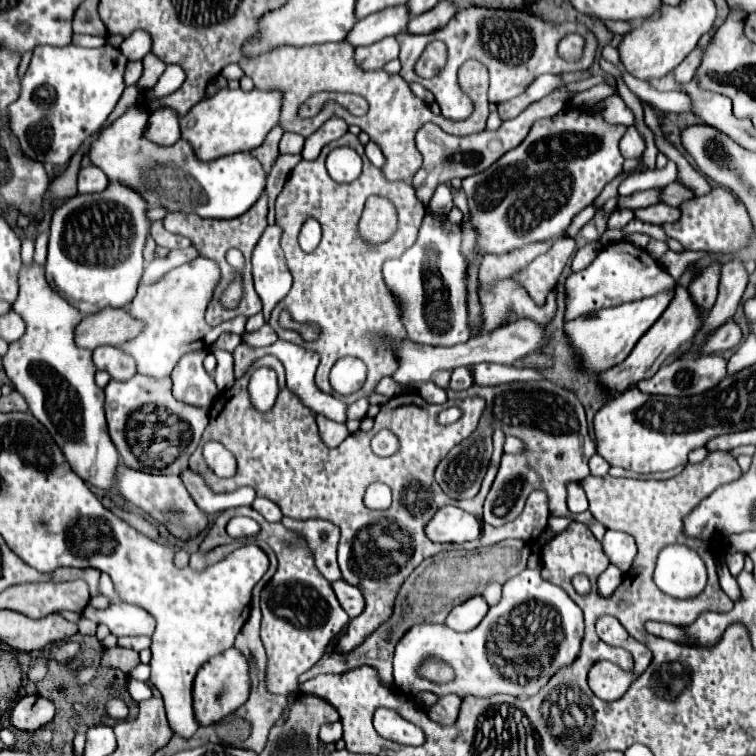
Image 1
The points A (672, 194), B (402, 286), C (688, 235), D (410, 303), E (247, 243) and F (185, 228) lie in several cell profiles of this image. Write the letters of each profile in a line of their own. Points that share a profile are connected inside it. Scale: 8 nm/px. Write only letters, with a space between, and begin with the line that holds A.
A
B D
C
E F

